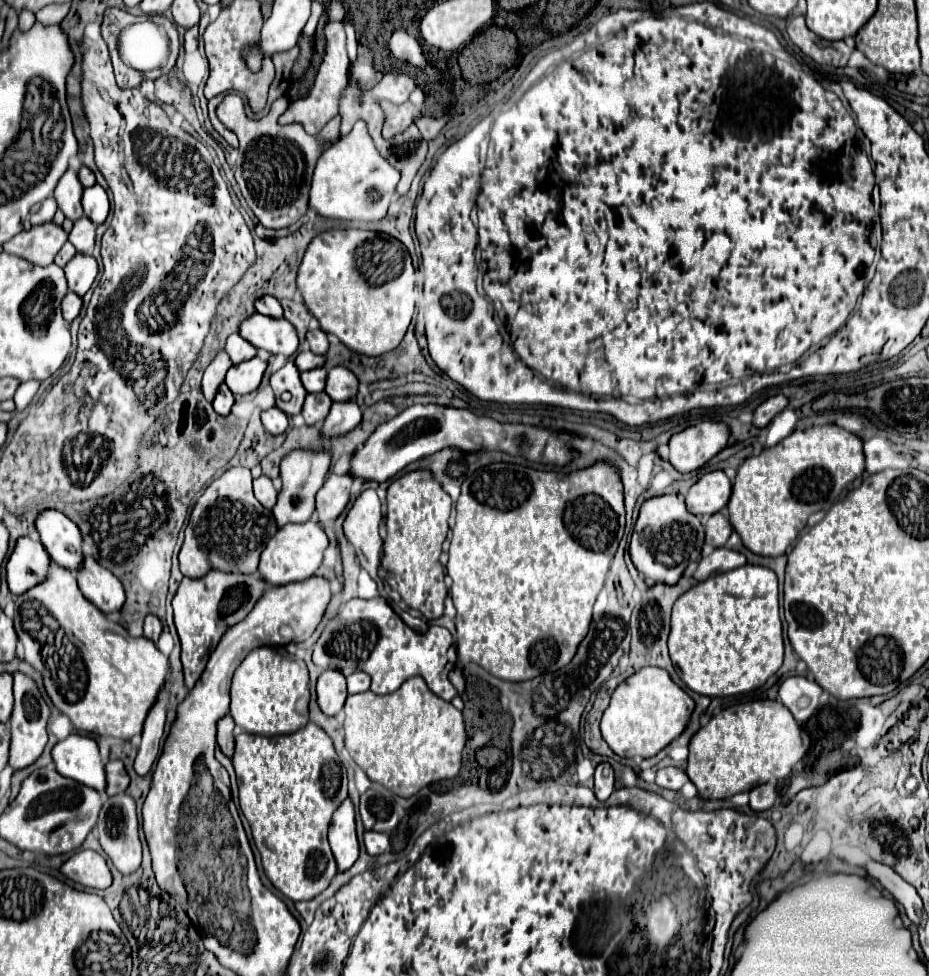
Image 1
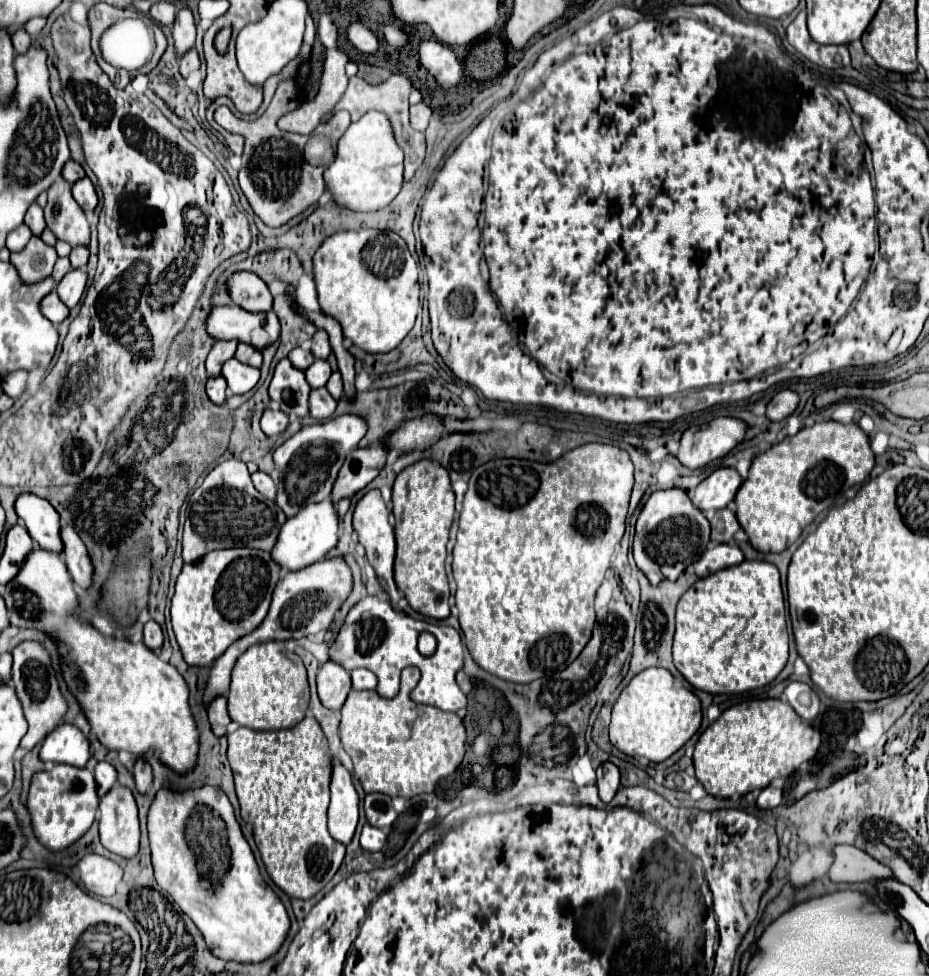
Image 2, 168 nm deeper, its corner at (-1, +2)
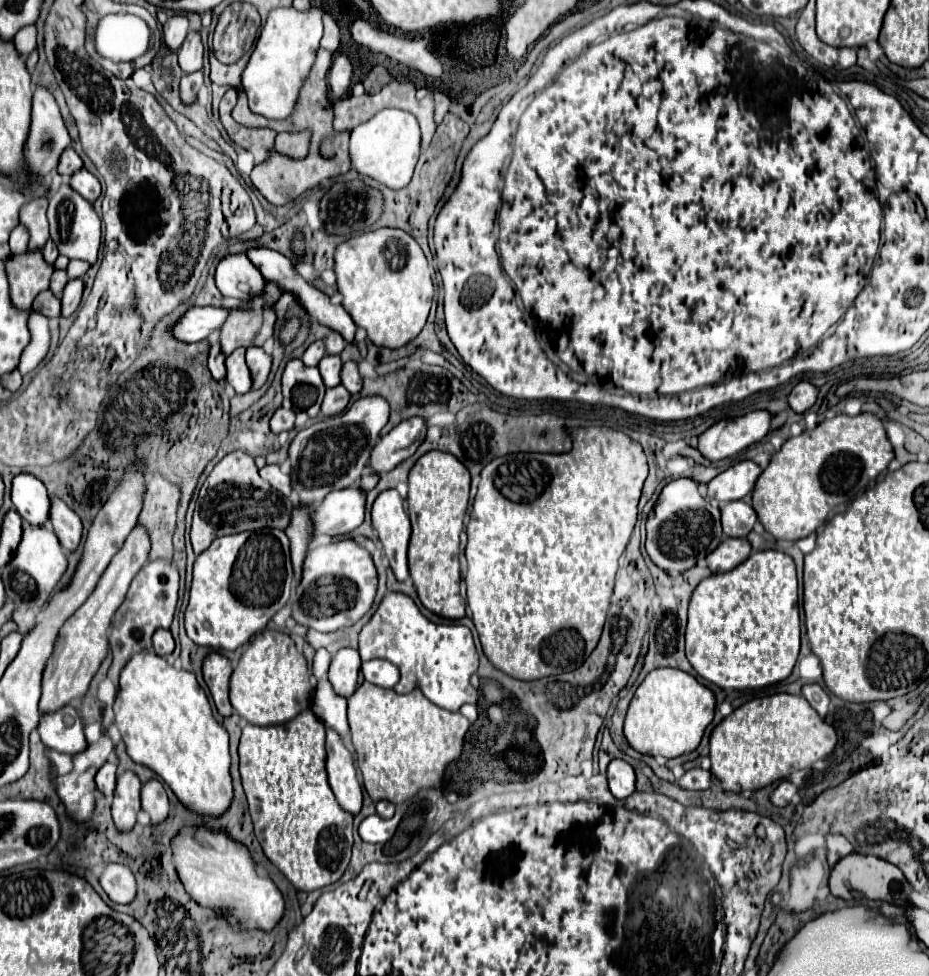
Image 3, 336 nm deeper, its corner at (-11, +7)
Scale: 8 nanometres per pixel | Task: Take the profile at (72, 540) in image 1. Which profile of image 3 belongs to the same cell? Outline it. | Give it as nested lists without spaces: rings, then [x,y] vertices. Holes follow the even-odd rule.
[[[19,473],[13,477],[11,501],[17,513],[23,517],[23,521],[31,525],[47,523],[47,507],[51,505],[49,495],[41,481],[35,479],[33,475]]]

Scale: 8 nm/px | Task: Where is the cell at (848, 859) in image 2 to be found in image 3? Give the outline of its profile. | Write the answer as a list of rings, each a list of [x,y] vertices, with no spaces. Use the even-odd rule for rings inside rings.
[[[827,835],[827,863],[829,867],[839,861],[839,857],[845,857],[847,853],[853,853],[853,845],[843,837],[843,835]]]

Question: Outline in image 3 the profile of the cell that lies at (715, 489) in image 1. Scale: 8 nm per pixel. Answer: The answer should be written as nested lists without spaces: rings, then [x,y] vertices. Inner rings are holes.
[[[741,461],[721,475],[717,475],[713,481],[709,481],[709,495],[717,501],[733,501],[743,499],[749,495],[755,487],[757,477],[761,475],[761,467],[753,461]]]

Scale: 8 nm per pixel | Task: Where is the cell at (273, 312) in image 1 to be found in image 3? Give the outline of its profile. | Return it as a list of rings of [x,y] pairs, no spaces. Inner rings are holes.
[[[225,255],[215,267],[215,285],[217,289],[239,301],[251,299],[255,293],[263,293],[263,275],[245,255]]]

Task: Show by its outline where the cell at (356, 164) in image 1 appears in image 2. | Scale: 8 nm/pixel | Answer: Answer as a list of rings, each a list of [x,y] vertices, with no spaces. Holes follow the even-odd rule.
[[[367,112],[339,138],[333,164],[323,172],[325,188],[337,206],[353,212],[375,212],[399,194],[403,186],[403,150],[397,146],[393,128],[381,112]]]

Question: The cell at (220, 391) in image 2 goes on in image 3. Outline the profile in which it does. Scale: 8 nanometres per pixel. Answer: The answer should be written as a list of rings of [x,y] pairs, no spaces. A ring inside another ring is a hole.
[[[211,341],[211,347],[209,347],[209,371],[215,379],[223,379],[223,361],[225,361],[225,355],[221,351],[221,345],[219,341]]]

